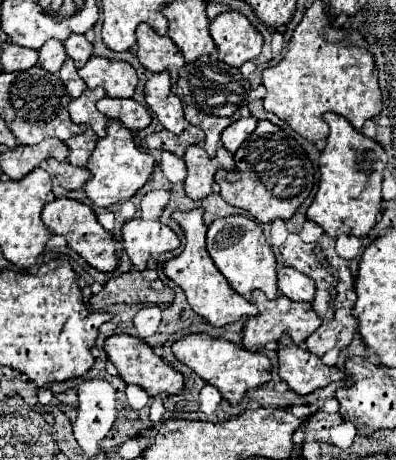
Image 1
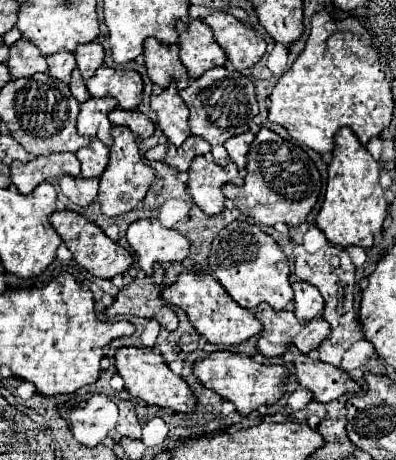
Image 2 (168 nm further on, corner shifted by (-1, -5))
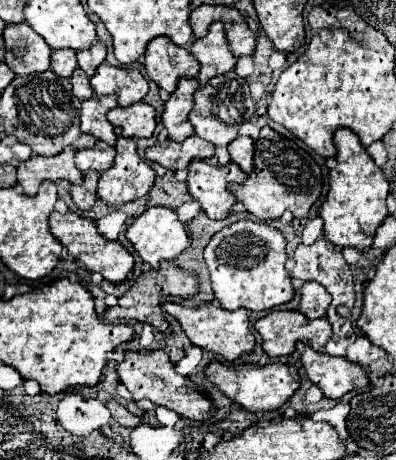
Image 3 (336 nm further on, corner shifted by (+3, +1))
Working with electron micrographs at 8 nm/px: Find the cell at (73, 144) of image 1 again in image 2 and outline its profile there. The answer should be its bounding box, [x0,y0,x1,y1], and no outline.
[77,140,109,178]

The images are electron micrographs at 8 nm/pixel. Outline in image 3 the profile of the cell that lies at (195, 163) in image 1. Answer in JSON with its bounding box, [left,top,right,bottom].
[187,160,247,220]

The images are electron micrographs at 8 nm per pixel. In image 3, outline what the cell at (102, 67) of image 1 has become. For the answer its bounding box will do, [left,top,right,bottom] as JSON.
[91,62,147,106]

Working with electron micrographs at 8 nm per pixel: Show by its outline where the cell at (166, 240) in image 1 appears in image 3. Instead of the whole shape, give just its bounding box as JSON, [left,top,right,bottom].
[127,206,191,268]

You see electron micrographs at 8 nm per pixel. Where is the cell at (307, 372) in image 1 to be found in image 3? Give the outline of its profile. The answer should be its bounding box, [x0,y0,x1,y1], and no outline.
[297,344,369,400]

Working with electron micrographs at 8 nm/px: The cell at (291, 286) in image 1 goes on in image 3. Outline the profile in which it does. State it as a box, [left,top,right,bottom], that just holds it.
[299,282,331,320]

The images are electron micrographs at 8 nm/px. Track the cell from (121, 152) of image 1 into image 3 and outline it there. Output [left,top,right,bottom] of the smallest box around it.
[97,128,155,204]

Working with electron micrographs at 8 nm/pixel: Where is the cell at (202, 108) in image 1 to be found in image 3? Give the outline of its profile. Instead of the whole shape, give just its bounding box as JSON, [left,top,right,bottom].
[189,70,255,166]

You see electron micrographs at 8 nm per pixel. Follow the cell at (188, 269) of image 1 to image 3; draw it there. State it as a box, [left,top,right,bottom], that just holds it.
[163,300,255,360]

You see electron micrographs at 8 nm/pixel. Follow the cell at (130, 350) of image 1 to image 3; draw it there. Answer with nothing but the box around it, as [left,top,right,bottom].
[117,350,213,420]

